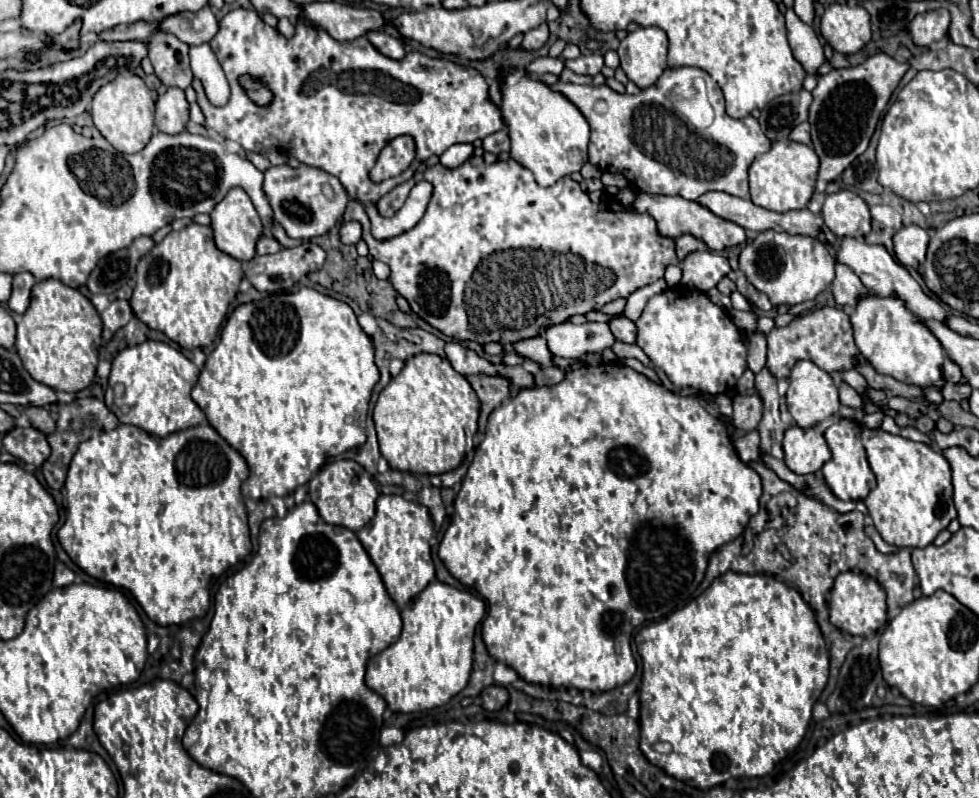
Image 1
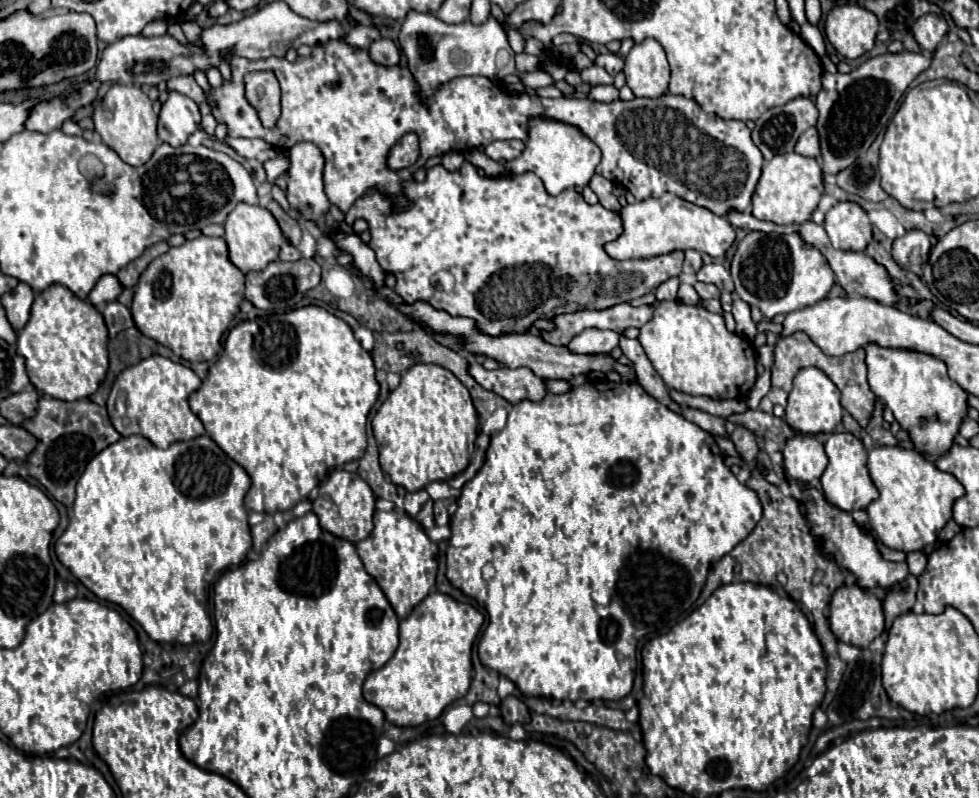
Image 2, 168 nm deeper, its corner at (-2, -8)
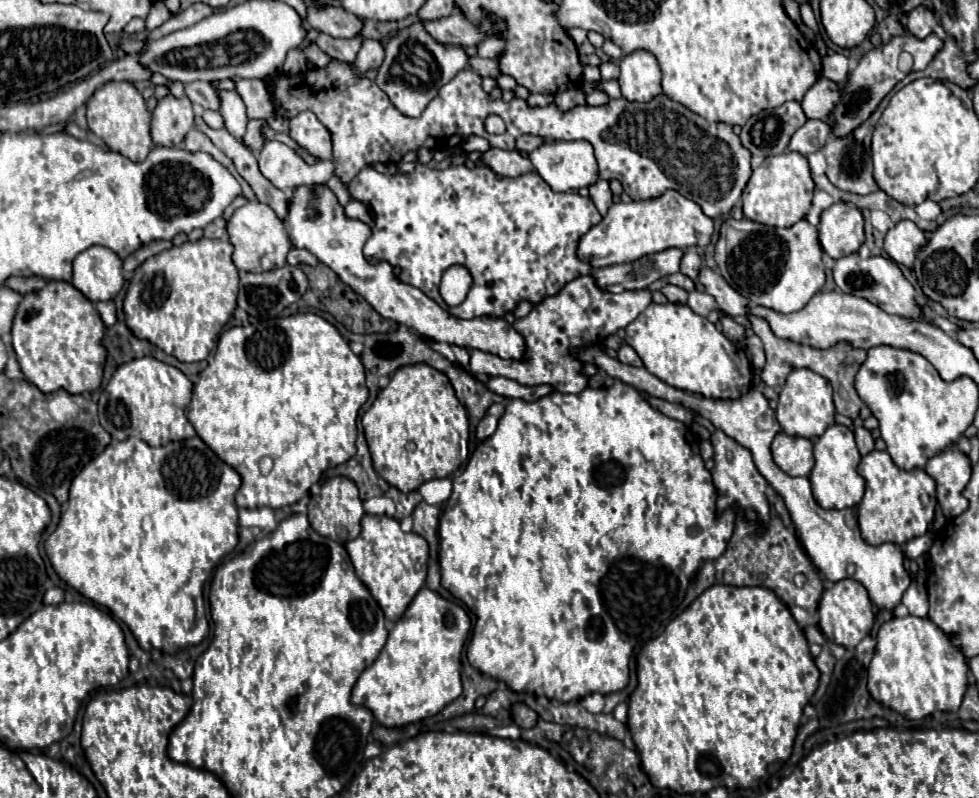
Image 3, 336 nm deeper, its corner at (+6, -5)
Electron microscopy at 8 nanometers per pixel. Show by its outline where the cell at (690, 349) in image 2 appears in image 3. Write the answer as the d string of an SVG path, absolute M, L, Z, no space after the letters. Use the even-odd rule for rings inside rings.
M650 303L646 311L640 313L640 317L636 317L636 321L632 321L626 327L626 337L624 341L628 345L632 345L632 349L636 349L638 357L642 359L644 367L656 375L658 379L662 379L664 383L678 387L678 389L686 389L710 399L736 399L744 393L748 393L748 389L752 387L752 365L748 361L748 357L744 355L744 351L734 345L732 341L728 341L706 317L696 315L688 305L678 305L678 303Z

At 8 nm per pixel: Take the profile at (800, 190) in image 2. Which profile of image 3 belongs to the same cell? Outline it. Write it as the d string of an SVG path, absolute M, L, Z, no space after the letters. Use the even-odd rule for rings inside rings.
M782 153L774 157L766 157L760 167L756 167L750 175L746 189L742 191L744 217L770 227L792 227L810 209L812 203L814 181L810 177L808 161L800 153Z

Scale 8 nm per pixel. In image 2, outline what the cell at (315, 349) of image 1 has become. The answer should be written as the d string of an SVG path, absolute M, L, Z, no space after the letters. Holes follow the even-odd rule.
M304 306L298 310L290 310L286 314L272 314L272 316L264 316L264 318L254 318L254 320L244 320L238 326L234 326L226 340L224 340L224 352L222 356L210 366L208 370L208 378L202 382L202 386L188 398L192 412L204 422L206 434L212 436L212 440L216 440L216 444L220 444L220 448L232 456L232 460L236 460L251 478L251 487L244 499L244 505L247 510L257 512L268 512L274 514L276 510L284 512L290 510L294 504L298 504L302 498L306 498L310 494L310 490L314 486L318 486L318 482L334 468L334 466L342 466L350 460L358 460L360 456L364 456L366 452L366 422L368 422L368 414L372 410L372 406L376 404L380 392L380 384L374 376L374 362L370 352L366 352L360 342L356 340L352 328L338 316L326 312L320 306Z

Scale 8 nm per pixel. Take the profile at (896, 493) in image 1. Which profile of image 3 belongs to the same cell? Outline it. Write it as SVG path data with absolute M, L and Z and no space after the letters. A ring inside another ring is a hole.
M872 451L862 457L858 473L866 479L866 493L858 505L858 525L868 545L902 545L928 531L936 507L936 483L924 469L898 469L886 451Z

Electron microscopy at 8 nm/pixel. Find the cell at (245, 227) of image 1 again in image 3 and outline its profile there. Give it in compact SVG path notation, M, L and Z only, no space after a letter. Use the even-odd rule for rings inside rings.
M258 201L242 205L228 219L226 231L228 231L230 243L234 245L234 255L232 255L234 265L240 271L264 273L264 271L272 271L272 269L286 265L286 255L292 249L292 243L288 241L284 221L278 219L276 213L272 209L268 209L268 205L260 205Z

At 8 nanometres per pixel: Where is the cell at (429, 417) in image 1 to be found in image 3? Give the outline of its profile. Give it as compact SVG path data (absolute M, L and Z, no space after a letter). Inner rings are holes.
M406 365L404 369L398 369L390 377L388 387L378 393L372 407L362 415L362 427L376 473L384 481L388 481L388 485L404 493L416 491L422 483L430 479L450 477L469 458L470 432L467 411L458 403L448 377L444 377L444 373L432 369L430 365Z

